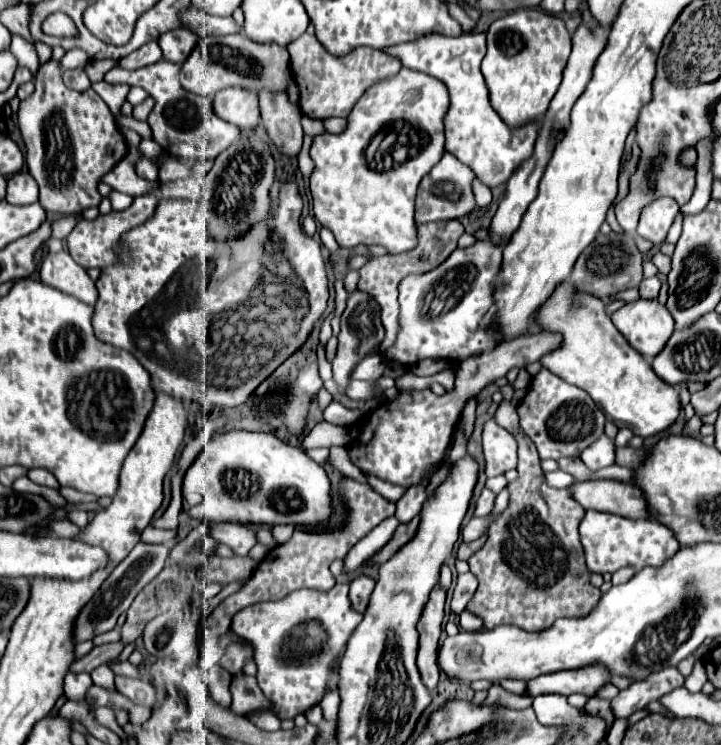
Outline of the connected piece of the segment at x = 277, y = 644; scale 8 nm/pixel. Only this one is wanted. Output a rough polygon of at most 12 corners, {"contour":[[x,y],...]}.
{"contour":[[347,583],[249,605],[257,683],[279,719],[321,701],[363,619]]}

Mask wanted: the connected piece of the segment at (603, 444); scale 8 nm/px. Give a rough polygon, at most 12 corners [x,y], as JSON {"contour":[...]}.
{"contour":[[601,435],[581,453],[589,469],[615,463],[615,443]]}

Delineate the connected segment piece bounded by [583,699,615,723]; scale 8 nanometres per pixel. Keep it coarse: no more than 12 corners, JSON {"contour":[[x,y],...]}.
{"contour":[[589,699],[583,707],[591,715],[599,715],[613,723],[609,715],[609,701]]}

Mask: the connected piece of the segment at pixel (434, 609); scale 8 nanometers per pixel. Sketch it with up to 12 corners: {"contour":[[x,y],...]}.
{"contour":[[445,589],[429,593],[419,631],[417,667],[433,691],[439,683],[437,643]]}

